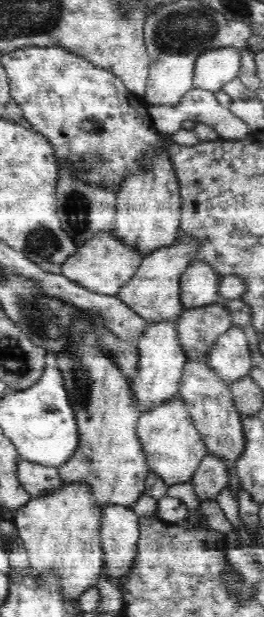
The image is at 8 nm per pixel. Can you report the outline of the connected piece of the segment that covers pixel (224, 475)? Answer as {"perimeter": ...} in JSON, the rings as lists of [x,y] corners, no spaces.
{"perimeter":[[[208,454],[195,471],[192,478],[195,494],[199,501],[216,499],[216,495],[228,488],[230,469],[223,459]]]}

